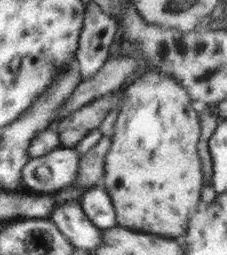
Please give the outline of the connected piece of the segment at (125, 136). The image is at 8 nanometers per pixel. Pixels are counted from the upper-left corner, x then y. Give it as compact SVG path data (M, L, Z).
M157 71L144 73L139 80L124 87L123 104L117 112L115 134L107 154L105 185L119 209L119 225L135 231L179 237L187 231L191 213L201 203L205 175L199 157L201 119L193 109L193 99L174 78Z

